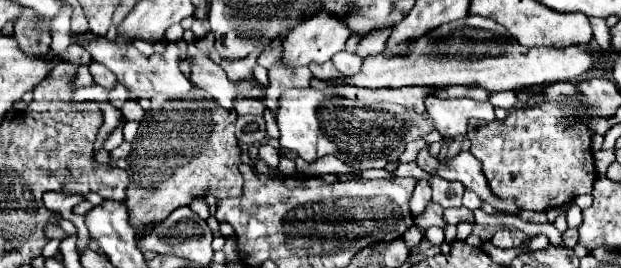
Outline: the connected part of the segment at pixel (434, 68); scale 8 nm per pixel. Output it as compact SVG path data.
M467 16L457 22L439 26L407 42L407 54L387 56L385 52L363 58L359 74L349 78L327 80L333 86L365 86L365 88L403 88L403 86L437 86L453 84L483 86L487 92L533 88L553 82L573 82L591 70L593 60L589 48L525 48L515 38L501 36L501 26L481 16Z

